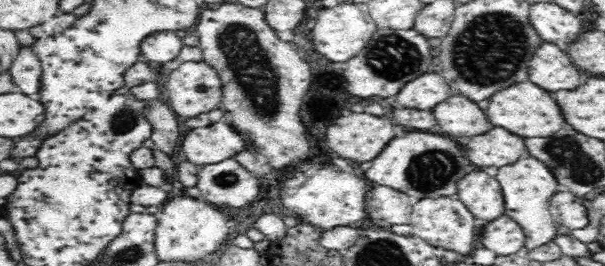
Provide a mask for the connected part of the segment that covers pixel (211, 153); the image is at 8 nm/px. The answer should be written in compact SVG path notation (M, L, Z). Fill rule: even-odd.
M222 120L211 126L191 129L181 143L181 156L183 161L189 161L198 167L202 167L203 165L223 162L227 158L234 158L237 152L246 149L248 149L247 140L237 133L231 125L227 125Z

